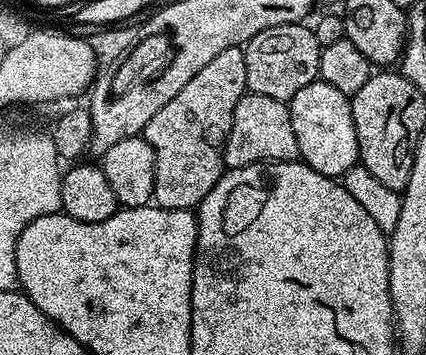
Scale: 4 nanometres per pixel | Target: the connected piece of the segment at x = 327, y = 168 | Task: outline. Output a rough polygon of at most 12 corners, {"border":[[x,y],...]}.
{"border":[[317,81],[288,103],[299,158],[343,177],[360,158],[352,100]]}

